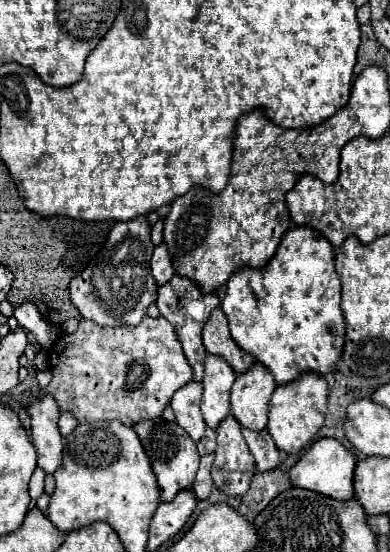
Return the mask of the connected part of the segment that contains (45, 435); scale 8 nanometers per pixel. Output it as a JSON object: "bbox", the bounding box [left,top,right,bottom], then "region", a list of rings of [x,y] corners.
{"bbox":[24,392,62,474],"region":[[[24,392],[28,398],[28,414],[32,418],[32,442],[38,450],[38,466],[46,474],[54,474],[62,464],[62,434],[58,432],[60,410],[56,402],[48,396],[36,398],[30,392]]]}

